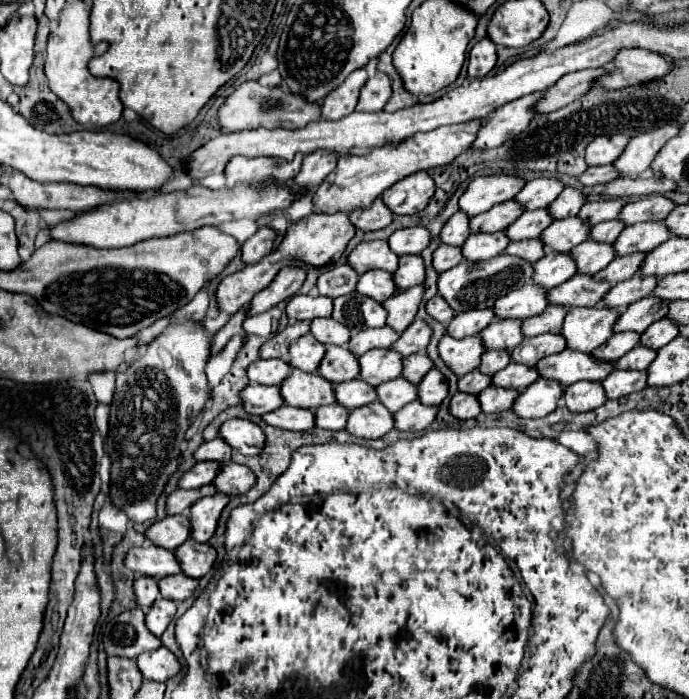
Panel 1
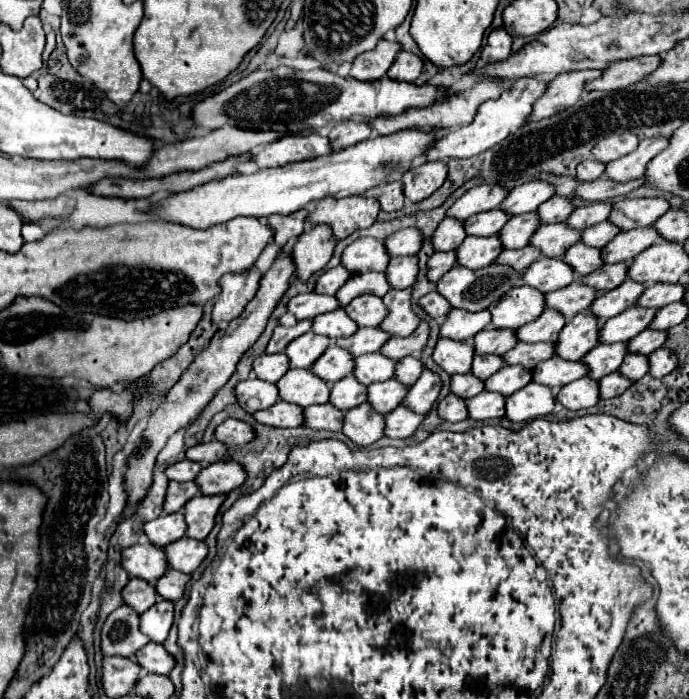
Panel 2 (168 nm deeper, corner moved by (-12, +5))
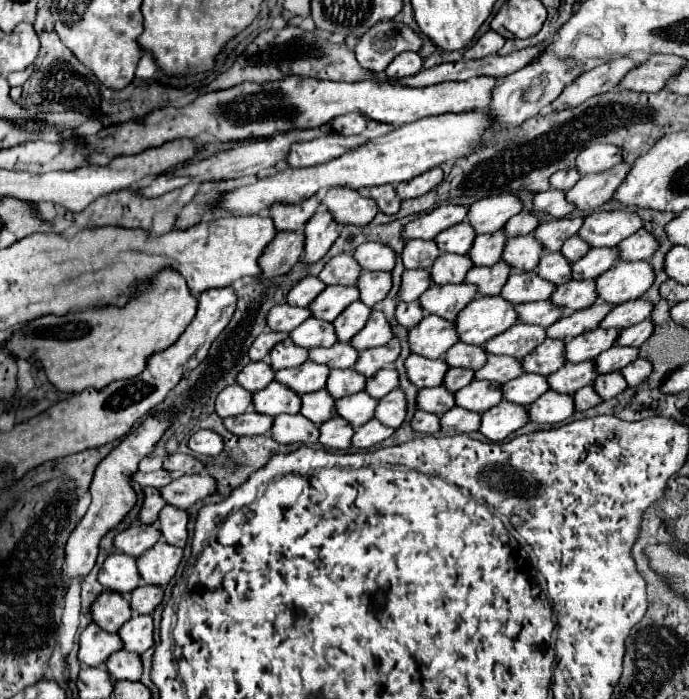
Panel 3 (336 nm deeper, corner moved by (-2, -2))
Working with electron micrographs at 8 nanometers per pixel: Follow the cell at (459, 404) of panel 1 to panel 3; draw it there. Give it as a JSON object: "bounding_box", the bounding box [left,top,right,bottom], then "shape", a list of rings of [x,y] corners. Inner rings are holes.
{"bounding_box":[412,411,440,433],"shape":[[[416,411],[412,419],[412,427],[420,433],[438,433],[440,431],[440,417],[436,413]]]}

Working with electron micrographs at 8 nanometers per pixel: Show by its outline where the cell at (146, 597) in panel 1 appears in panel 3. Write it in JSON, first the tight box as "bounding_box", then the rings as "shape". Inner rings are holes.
{"bounding_box":[92,591,132,631],"shape":[[[104,591],[98,601],[92,605],[92,617],[94,623],[98,623],[106,631],[118,631],[126,621],[132,617],[132,609],[128,599],[122,593]]]}

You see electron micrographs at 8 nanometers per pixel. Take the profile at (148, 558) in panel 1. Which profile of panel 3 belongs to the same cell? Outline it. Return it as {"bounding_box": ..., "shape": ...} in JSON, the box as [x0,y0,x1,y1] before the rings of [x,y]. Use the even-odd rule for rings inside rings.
{"bounding_box":[98,553,140,595],"shape":[[[112,553],[104,561],[104,567],[100,569],[98,581],[112,591],[118,591],[122,595],[132,593],[140,583],[140,573],[136,567],[136,559],[126,553]]]}

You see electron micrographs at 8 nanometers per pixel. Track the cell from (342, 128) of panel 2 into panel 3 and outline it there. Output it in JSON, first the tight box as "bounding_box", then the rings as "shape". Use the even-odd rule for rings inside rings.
{"bounding_box":[332,113,368,135],"shape":[[[348,113],[348,115],[342,115],[342,117],[336,117],[332,121],[332,133],[338,133],[338,135],[360,135],[364,129],[366,129],[366,123],[368,119],[360,113]]]}

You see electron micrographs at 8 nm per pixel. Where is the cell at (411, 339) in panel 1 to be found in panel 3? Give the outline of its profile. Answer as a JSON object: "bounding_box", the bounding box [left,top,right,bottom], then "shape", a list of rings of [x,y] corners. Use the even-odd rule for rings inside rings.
{"bounding_box":[354,339,402,377],"shape":[[[392,339],[388,345],[382,345],[382,347],[366,349],[366,351],[360,353],[360,359],[356,361],[354,369],[364,373],[366,377],[372,377],[374,373],[378,373],[378,369],[392,365],[398,359],[400,349],[402,349],[400,339]]]}

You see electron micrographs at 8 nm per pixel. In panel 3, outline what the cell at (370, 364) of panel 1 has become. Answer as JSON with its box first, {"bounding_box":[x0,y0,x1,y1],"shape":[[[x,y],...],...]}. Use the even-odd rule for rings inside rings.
{"bounding_box":[326,369,366,399],"shape":[[[332,369],[326,381],[326,389],[334,399],[358,393],[362,391],[362,385],[366,385],[366,379],[354,369]]]}

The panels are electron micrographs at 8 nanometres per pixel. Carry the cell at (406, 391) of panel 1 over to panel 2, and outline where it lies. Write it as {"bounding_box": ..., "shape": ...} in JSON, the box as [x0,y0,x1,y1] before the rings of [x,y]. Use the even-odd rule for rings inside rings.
{"bounding_box":[366,378,408,414],"shape":[[[396,378],[376,382],[376,384],[368,386],[366,402],[372,406],[374,412],[388,414],[396,406],[400,406],[400,398],[404,398],[406,390],[408,390],[408,386],[400,386],[400,382],[396,382]]]}

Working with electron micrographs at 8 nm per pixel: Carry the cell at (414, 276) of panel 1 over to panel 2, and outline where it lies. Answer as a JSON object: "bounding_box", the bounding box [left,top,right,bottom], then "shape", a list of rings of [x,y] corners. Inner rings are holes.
{"bounding_box":[384,256,418,290],"shape":[[[408,256],[408,258],[392,258],[388,262],[388,270],[384,272],[390,288],[394,290],[404,290],[410,288],[416,282],[418,274],[418,258]]]}

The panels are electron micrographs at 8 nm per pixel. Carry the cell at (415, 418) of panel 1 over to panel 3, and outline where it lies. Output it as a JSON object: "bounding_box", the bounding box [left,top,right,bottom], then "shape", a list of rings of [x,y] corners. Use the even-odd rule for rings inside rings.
{"bounding_box":[352,419,394,449],"shape":[[[370,419],[366,425],[358,427],[354,437],[352,437],[352,445],[358,449],[370,449],[378,443],[382,443],[384,439],[388,439],[394,433],[394,429],[382,425],[378,419]]]}

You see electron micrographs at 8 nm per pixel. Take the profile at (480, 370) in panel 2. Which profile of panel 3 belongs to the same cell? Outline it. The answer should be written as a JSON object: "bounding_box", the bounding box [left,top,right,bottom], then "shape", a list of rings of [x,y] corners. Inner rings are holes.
{"bounding_box":[444,367,474,393],"shape":[[[454,367],[454,369],[448,369],[448,375],[444,377],[444,387],[448,387],[448,391],[456,393],[462,387],[466,387],[472,379],[474,379],[474,369]]]}

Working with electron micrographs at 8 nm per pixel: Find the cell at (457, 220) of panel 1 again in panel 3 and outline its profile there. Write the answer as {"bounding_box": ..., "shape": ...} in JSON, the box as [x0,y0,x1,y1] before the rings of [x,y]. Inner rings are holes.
{"bounding_box":[402,241,440,269],"shape":[[[408,241],[404,251],[402,251],[402,261],[406,269],[430,269],[430,265],[434,265],[436,257],[440,255],[438,245],[434,245],[434,241]]]}

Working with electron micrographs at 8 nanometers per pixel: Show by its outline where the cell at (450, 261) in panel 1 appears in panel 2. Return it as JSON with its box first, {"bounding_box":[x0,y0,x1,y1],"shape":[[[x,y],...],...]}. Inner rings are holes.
{"bounding_box":[426,252,456,282],"shape":[[[436,252],[430,256],[428,266],[426,266],[426,278],[430,282],[438,282],[440,276],[444,276],[452,266],[456,266],[456,254],[454,252]]]}

